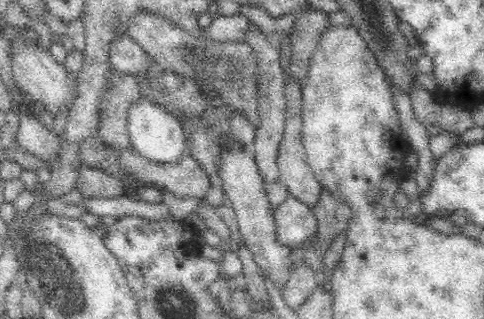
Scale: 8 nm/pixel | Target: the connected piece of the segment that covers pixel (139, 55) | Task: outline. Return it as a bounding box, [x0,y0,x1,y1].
[108,34,149,75]

